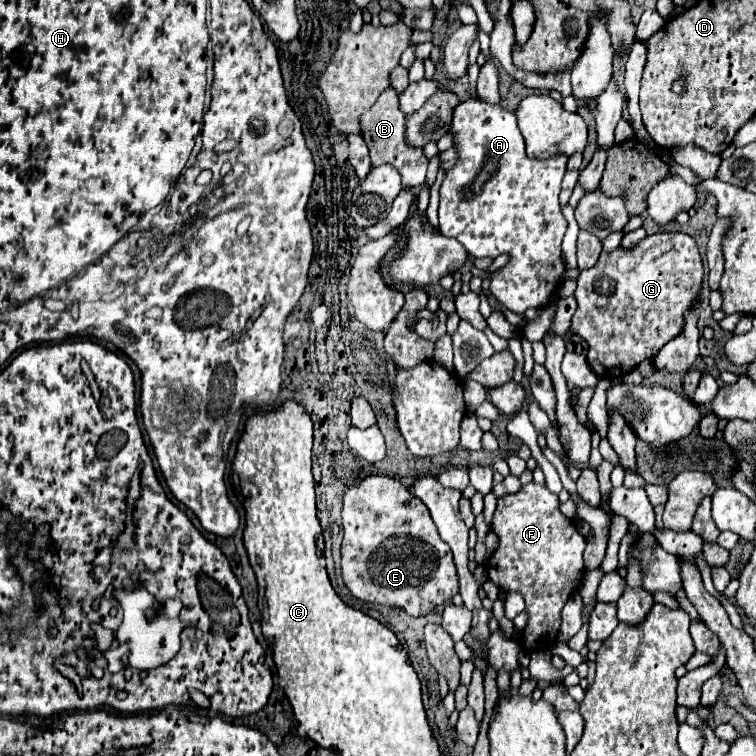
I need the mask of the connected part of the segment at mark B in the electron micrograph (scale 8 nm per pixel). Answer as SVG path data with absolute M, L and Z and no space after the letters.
M387 88L377 98L373 108L361 116L361 130L363 130L363 140L367 142L371 152L371 164L393 164L403 178L403 186L417 188L425 182L429 158L425 156L423 148L415 148L405 140L405 120L407 116L399 108L399 92Z

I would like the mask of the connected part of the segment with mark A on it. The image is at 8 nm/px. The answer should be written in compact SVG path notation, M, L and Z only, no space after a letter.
M465 100L453 112L451 132L455 134L455 146L459 150L459 160L441 186L439 202L439 230L445 236L459 240L467 252L475 258L499 254L511 254L511 260L491 276L489 292L511 312L525 314L529 308L545 308L549 300L557 296L559 274L563 272L561 260L561 240L567 230L567 220L563 218L559 206L559 190L565 174L567 156L555 156L549 160L531 160L525 154L525 142L517 128L515 114L507 112L503 106L493 106L481 100Z

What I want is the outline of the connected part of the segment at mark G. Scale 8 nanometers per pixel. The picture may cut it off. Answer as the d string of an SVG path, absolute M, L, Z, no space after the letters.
M657 232L641 240L635 248L617 248L613 252L601 252L595 266L581 270L577 278L577 312L573 316L571 328L587 344L587 362L597 378L619 378L633 370L639 362L657 356L663 344L677 338L683 328L683 318L689 308L699 306L703 284L703 262L693 236L685 232Z

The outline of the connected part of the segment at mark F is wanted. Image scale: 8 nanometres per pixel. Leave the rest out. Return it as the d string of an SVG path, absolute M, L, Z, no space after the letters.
M535 482L497 500L493 530L499 534L501 546L487 560L487 576L501 590L523 590L519 594L523 594L527 604L529 620L519 636L519 646L549 650L559 636L561 608L583 580L583 550L587 540L577 532L575 524L561 514L557 494Z

